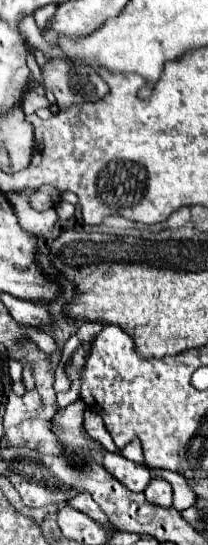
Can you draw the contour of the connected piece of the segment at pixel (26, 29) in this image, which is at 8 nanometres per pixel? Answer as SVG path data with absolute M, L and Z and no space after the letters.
M25 16L21 22L19 22L19 32L23 36L23 40L29 44L29 46L37 46L42 52L45 52L47 58L53 58L59 54L59 50L51 50L51 46L47 44L45 38L43 38L39 26L35 24L33 16Z

